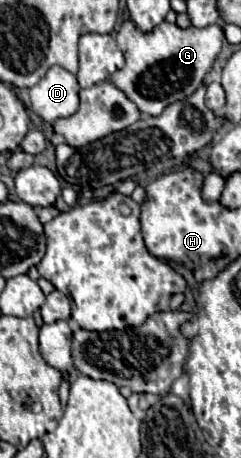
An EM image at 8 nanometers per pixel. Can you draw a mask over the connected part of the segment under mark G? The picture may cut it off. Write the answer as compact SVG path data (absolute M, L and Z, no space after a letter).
M124 21L116 35L116 43L126 59L126 65L110 79L128 95L128 99L138 105L142 113L156 117L170 103L190 97L202 85L216 55L222 49L222 39L224 33L220 25L210 25L204 29L180 29L178 25L164 21L150 33L144 33L136 27L136 23Z

